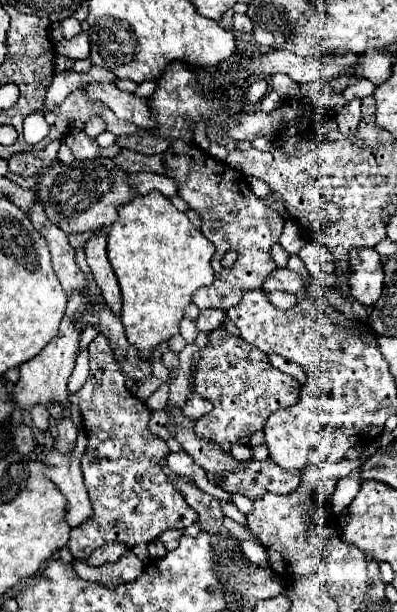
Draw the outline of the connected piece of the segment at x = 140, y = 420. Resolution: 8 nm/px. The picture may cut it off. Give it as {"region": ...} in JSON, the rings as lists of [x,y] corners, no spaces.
{"region":[[[98,334],[90,342],[88,350],[90,350],[90,376],[86,378],[84,386],[78,392],[68,394],[68,402],[76,404],[84,416],[88,448],[82,458],[82,472],[84,472],[84,482],[86,482],[88,496],[90,496],[92,510],[94,510],[92,518],[88,518],[86,522],[82,522],[78,528],[70,532],[68,548],[76,560],[90,558],[90,554],[98,546],[104,546],[106,542],[112,542],[112,540],[136,546],[140,542],[156,540],[168,528],[188,528],[194,520],[198,520],[198,514],[186,504],[184,496],[178,494],[180,490],[176,490],[162,472],[162,466],[160,466],[162,450],[168,448],[168,444],[150,432],[148,422],[150,422],[152,412],[142,400],[138,400],[126,388],[126,376],[122,372],[122,366],[114,358],[110,342],[106,342],[106,336]]]}

